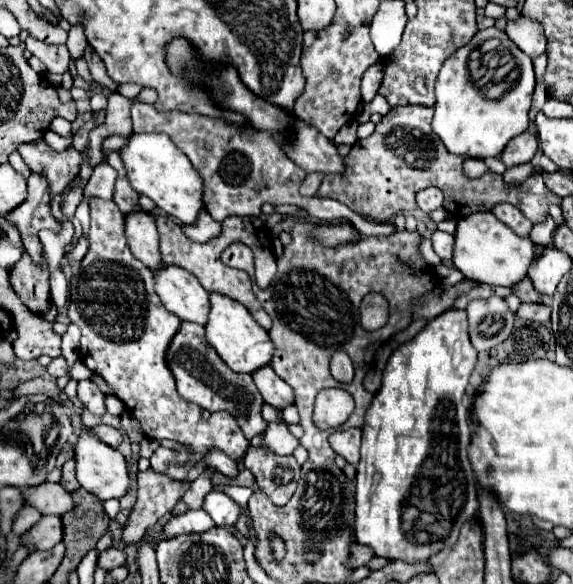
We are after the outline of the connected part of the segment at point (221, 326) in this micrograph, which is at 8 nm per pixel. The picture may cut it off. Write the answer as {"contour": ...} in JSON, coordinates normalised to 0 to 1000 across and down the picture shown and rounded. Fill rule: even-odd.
{"contour":[[[366,502],[366,539],[356,557],[360,584],[377,598],[387,618],[412,639],[443,639],[457,625],[471,622],[475,611],[475,584],[468,567],[457,563],[433,529],[412,512],[401,512],[387,502]]]}

